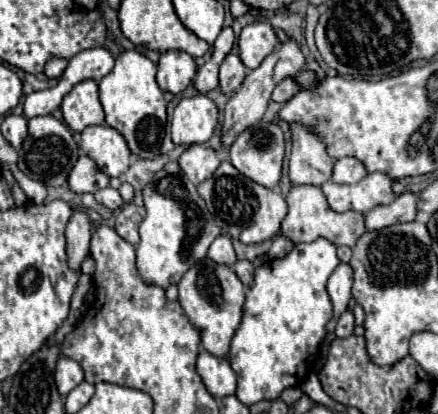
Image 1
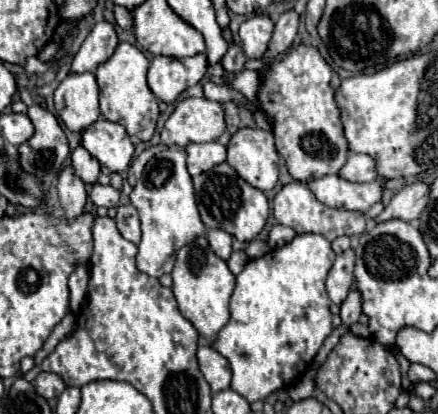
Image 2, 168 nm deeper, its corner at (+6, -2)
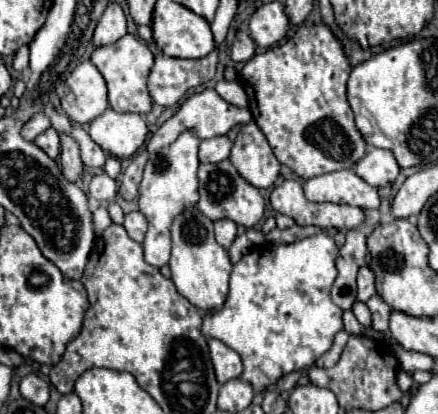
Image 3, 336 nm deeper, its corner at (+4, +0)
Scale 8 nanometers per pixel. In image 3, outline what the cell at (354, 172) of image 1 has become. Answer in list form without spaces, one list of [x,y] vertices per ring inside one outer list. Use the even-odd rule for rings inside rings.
[[[372,148],[358,164],[356,164],[356,174],[364,178],[368,184],[382,188],[394,184],[394,180],[400,174],[400,166],[390,150],[380,150]]]

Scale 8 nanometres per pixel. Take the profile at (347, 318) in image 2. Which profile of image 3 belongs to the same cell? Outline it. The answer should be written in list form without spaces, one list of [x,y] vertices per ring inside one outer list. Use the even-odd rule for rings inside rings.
[[[362,266],[358,272],[358,300],[366,302],[370,296],[376,294],[376,286],[374,286],[374,274],[370,270],[370,266]]]

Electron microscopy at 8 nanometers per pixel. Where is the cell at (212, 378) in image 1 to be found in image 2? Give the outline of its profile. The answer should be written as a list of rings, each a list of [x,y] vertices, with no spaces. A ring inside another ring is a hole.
[[[200,346],[196,356],[198,356],[200,372],[206,378],[206,382],[210,384],[214,394],[230,388],[232,370],[230,370],[228,360],[222,354],[218,354],[212,346]]]

